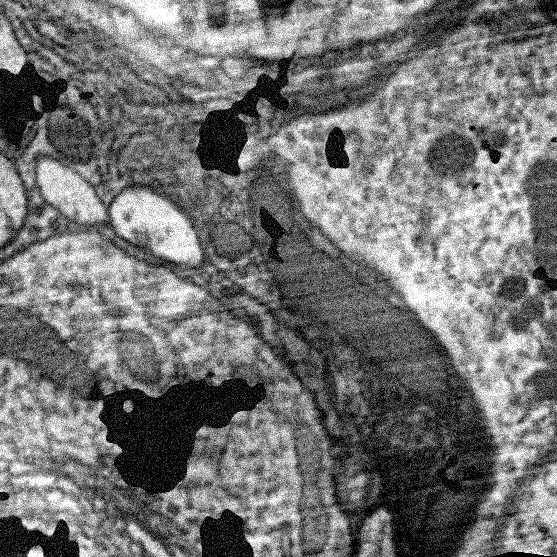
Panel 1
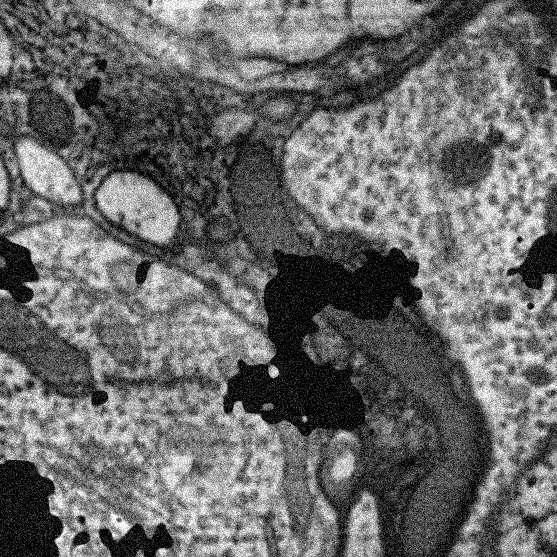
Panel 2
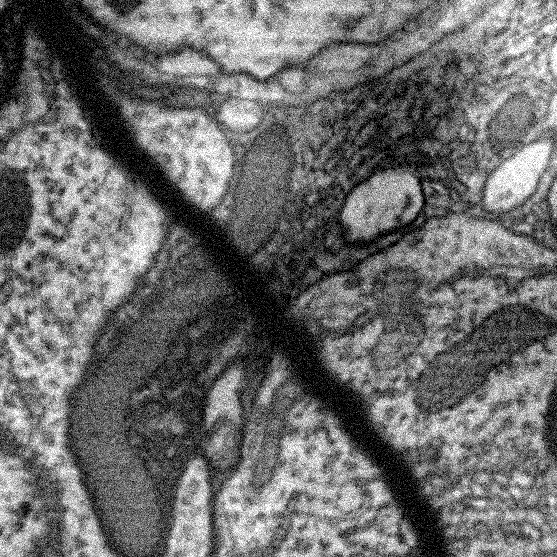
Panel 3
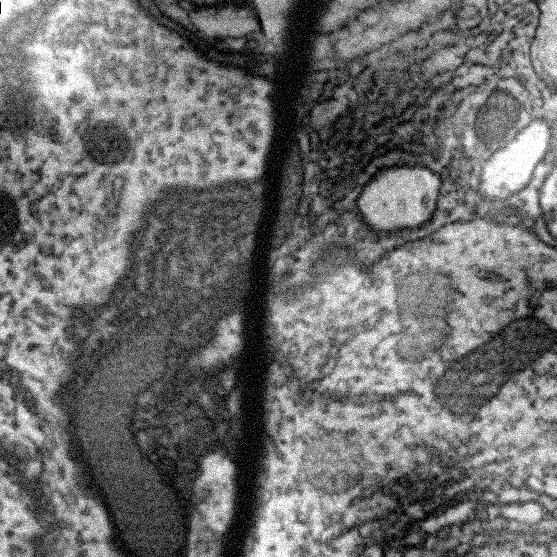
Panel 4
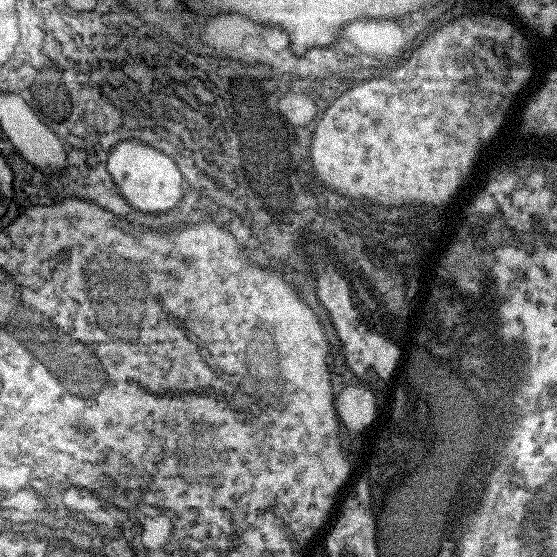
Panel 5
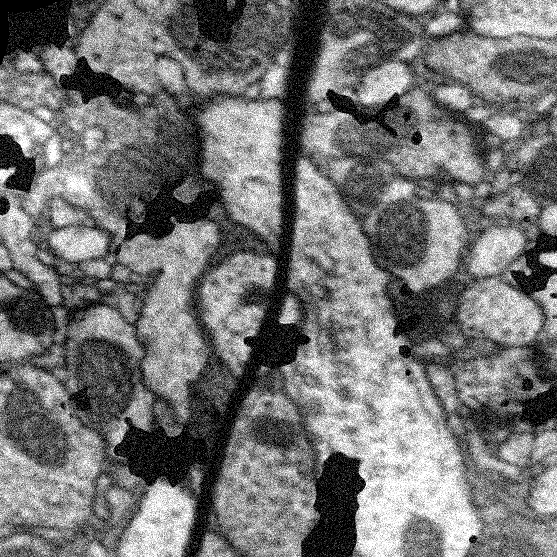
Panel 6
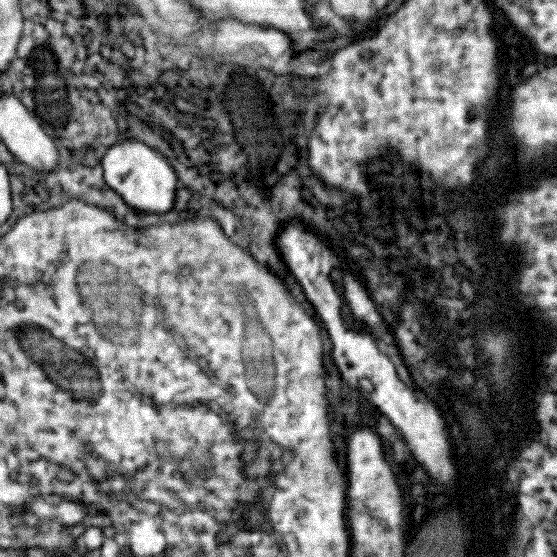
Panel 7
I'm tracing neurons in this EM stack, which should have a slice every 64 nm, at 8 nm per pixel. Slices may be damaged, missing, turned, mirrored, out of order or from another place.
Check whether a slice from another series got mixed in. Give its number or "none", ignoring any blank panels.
6

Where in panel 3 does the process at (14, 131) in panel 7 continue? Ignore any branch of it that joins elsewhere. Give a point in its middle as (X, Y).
(513, 180)

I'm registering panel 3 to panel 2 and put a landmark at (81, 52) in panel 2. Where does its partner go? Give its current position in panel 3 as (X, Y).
(479, 66)

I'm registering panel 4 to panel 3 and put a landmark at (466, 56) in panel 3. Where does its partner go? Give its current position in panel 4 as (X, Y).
(442, 58)

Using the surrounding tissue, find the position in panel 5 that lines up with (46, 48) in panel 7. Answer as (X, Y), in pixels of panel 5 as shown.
(43, 34)

